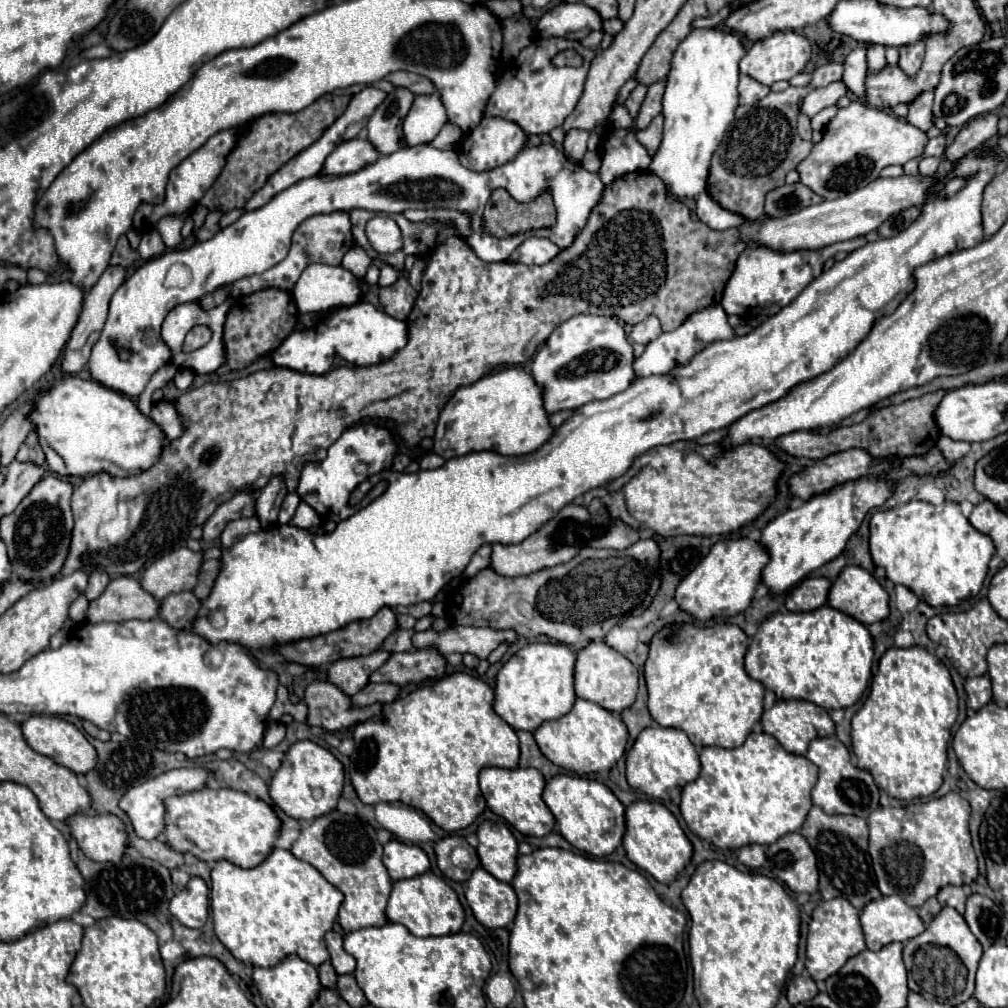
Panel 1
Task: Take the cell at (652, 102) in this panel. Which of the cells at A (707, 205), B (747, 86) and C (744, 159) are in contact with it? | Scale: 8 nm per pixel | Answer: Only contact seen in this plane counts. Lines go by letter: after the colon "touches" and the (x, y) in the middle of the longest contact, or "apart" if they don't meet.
A: apart
B: apart
C: apart

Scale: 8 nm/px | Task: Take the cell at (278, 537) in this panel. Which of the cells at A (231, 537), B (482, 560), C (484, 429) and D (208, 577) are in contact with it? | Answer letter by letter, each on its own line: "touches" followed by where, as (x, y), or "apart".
A: touches (240, 539)
B: touches (473, 554)
C: touches (502, 453)
D: touches (215, 580)

